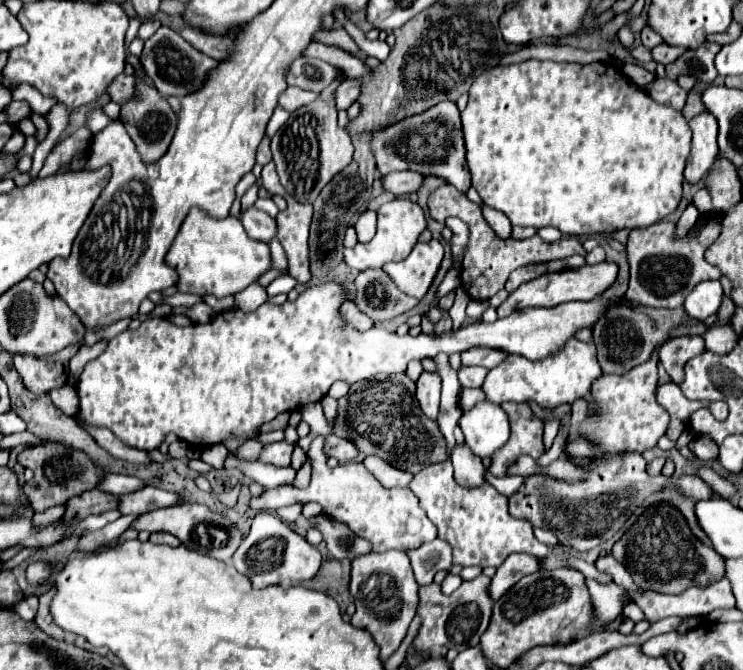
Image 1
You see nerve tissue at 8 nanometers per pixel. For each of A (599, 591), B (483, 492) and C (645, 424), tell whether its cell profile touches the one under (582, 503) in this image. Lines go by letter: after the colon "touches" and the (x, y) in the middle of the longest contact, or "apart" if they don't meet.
A: apart
B: touches (515, 516)
C: touches (627, 451)

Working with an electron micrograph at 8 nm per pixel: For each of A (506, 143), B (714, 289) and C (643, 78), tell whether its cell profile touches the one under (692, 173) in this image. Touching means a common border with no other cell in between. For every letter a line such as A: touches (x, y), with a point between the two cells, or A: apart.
A: touches (689, 151)
B: apart
C: apart

